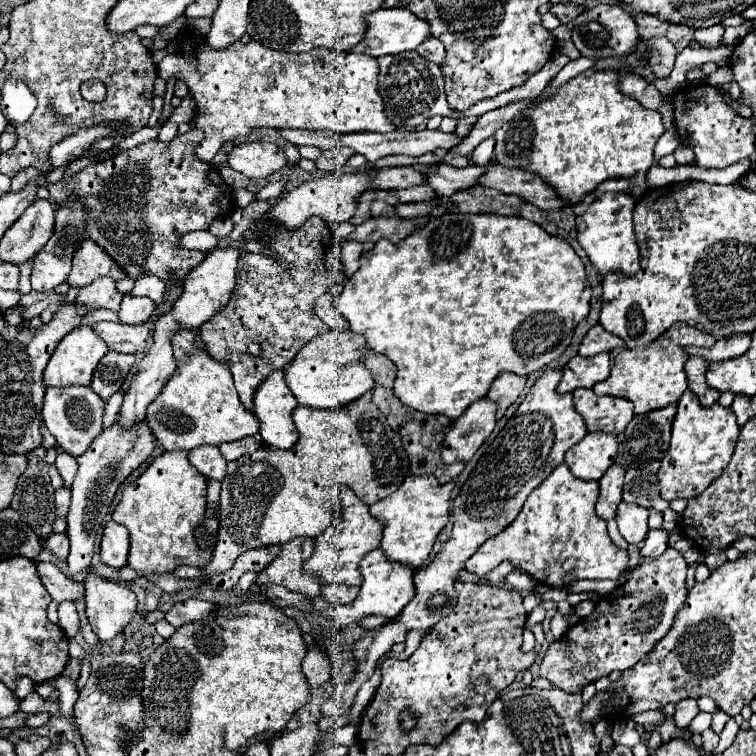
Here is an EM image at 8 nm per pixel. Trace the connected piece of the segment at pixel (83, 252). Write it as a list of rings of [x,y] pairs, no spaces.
[[[86,239],[72,259],[72,271],[68,275],[68,283],[76,287],[84,287],[100,275],[108,275],[118,281],[124,277],[124,271],[120,271],[120,265],[116,265],[112,257],[106,257],[100,245]]]

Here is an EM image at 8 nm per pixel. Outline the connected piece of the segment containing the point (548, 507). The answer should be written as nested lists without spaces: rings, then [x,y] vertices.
[[[566,463],[558,465],[558,469],[548,475],[540,487],[536,487],[518,517],[504,529],[504,533],[498,533],[498,537],[488,539],[480,549],[466,561],[466,571],[474,573],[476,577],[484,579],[486,573],[490,573],[496,565],[502,561],[510,561],[516,569],[526,571],[534,581],[548,585],[552,589],[564,589],[580,579],[612,579],[616,581],[628,567],[628,553],[618,549],[606,531],[606,523],[600,521],[594,513],[594,505],[598,499],[598,481],[582,481],[574,477]]]

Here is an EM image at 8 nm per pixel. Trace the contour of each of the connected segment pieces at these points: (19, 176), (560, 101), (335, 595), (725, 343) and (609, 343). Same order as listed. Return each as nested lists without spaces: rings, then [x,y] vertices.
[[[22,169],[20,173],[16,173],[16,177],[12,177],[12,185],[10,191],[20,191],[32,177],[38,177],[40,173],[36,173],[36,169]]]
[[[588,69],[564,83],[550,99],[520,111],[496,131],[496,161],[504,167],[518,167],[540,175],[570,205],[578,205],[606,179],[628,179],[634,197],[640,197],[646,191],[646,173],[654,163],[654,145],[664,133],[664,125],[658,111],[644,109],[636,99],[620,93],[616,77],[618,73],[614,71]]]
[[[322,585],[322,593],[320,597],[336,607],[336,605],[348,605],[356,599],[358,595],[358,587],[348,587],[348,585]]]
[[[736,333],[734,337],[722,337],[718,339],[712,347],[708,349],[700,349],[700,347],[688,347],[686,353],[688,355],[696,355],[696,357],[704,357],[706,361],[714,363],[714,361],[724,361],[724,359],[734,359],[746,353],[746,349],[750,347],[750,335],[746,333]]]
[[[596,323],[594,327],[590,327],[590,331],[584,335],[582,343],[580,343],[580,355],[582,357],[592,357],[598,355],[602,351],[612,351],[616,347],[624,347],[624,341],[620,341],[620,337],[604,331],[604,327],[600,323]]]

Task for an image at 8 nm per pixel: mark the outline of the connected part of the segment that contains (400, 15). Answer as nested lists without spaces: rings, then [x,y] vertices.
[[[406,7],[378,9],[366,17],[366,23],[366,35],[352,51],[372,57],[414,51],[430,37],[428,23],[418,19]]]

